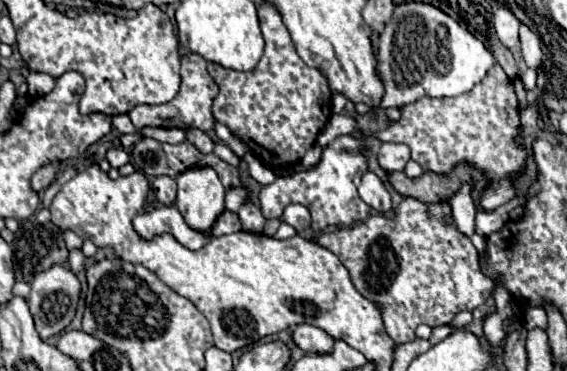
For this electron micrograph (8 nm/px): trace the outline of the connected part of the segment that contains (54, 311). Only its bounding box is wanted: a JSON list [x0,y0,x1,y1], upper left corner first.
[29,266,81,340]

